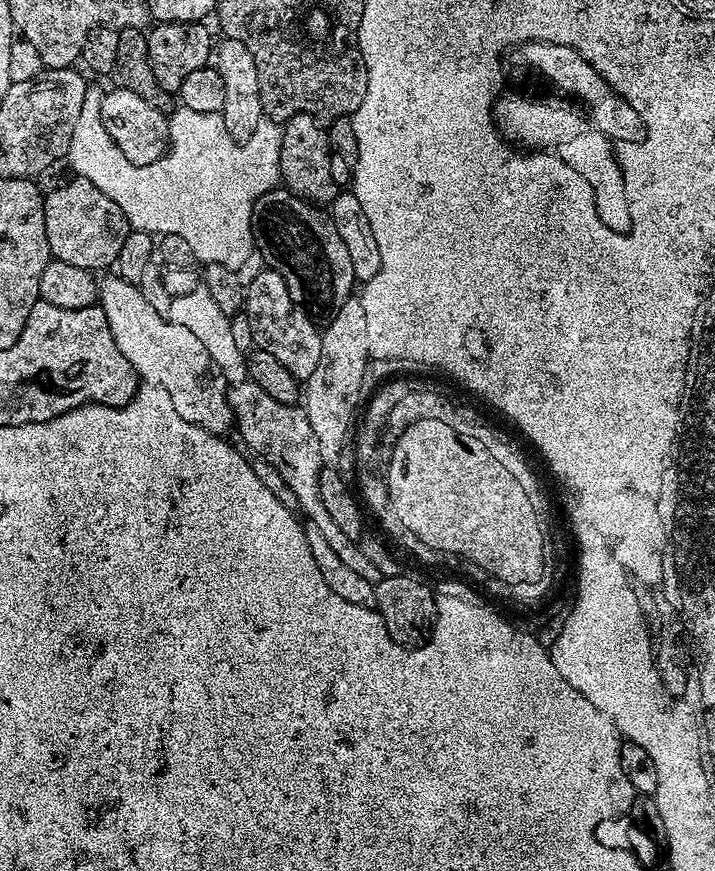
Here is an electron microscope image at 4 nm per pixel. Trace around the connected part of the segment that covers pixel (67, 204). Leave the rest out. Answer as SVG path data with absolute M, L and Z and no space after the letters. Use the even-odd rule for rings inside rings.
M77 176L71 179L44 197L46 240L52 257L91 272L111 269L132 229L120 206L90 180Z

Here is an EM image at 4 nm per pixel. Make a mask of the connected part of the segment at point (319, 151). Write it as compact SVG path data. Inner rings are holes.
M305 112L284 121L280 130L280 179L283 187L317 206L331 205L338 191L334 174L330 174L330 146L325 125Z

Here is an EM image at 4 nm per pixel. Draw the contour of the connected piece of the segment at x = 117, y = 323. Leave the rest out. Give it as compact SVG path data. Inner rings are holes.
M108 274L98 284L98 306L106 314L106 322L110 322L110 334L114 334L114 342L118 342L118 350L126 354L126 362L134 366L137 377L143 383L157 384L170 394L170 402L174 402L174 410L178 410L181 418L186 418L194 426L206 430L215 436L224 436L233 431L234 421L228 390L230 385L212 364L210 354L197 336L186 326L178 326L167 316L158 314L150 302L140 293L139 287L126 282L118 274Z

